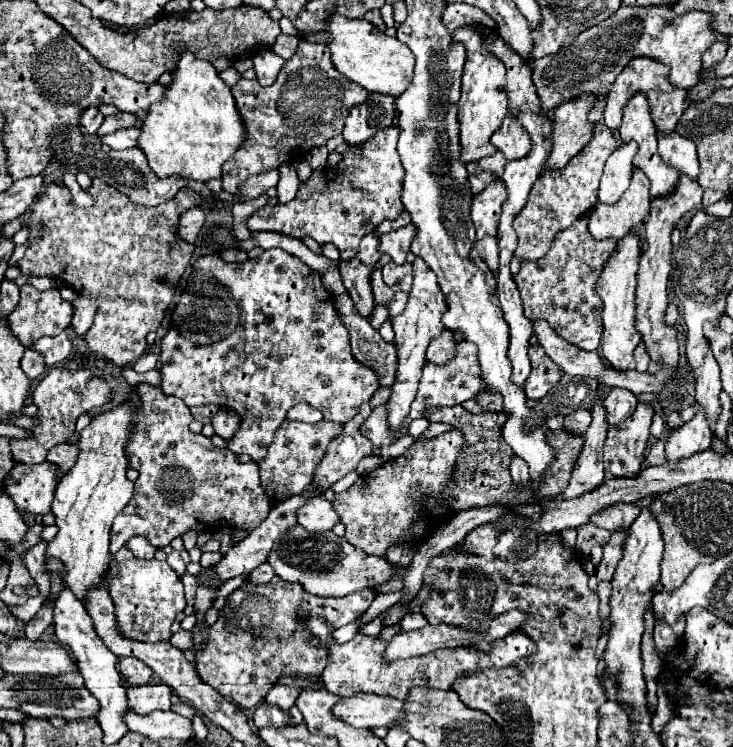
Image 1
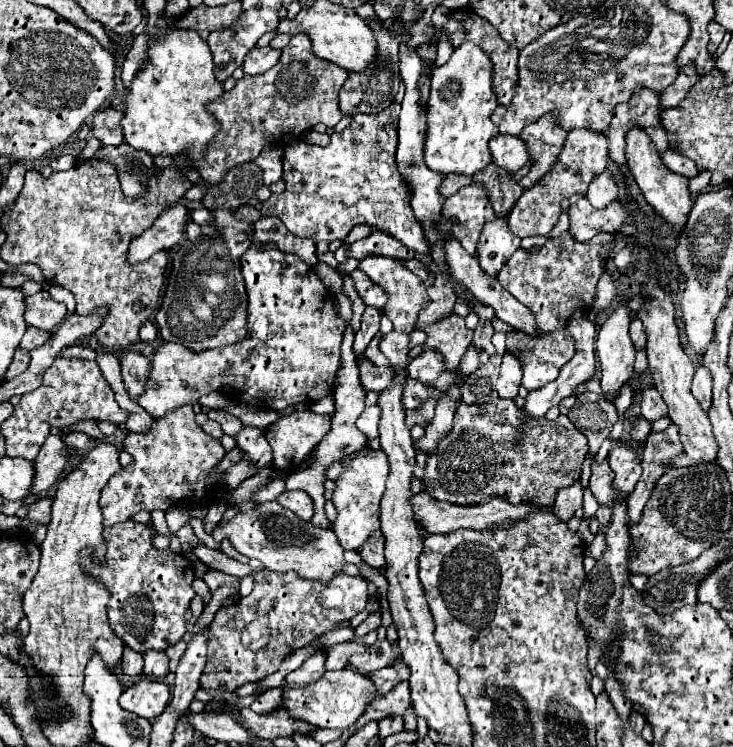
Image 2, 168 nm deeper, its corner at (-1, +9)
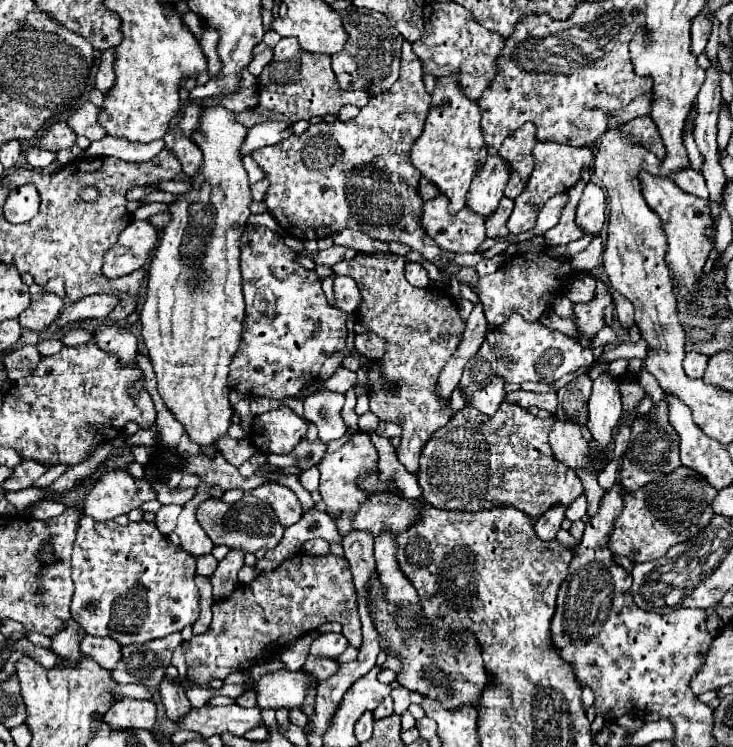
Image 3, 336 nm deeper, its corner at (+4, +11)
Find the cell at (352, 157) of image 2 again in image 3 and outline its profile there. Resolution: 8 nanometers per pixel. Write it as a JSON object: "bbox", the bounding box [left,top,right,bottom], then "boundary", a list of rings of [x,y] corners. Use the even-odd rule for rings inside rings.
{"bbox":[252,40,476,290],"boundary":[[[406,40],[398,84],[390,92],[374,96],[354,120],[312,124],[302,136],[290,136],[274,146],[252,152],[270,180],[264,196],[268,212],[288,236],[298,240],[318,240],[352,228],[380,242],[406,244],[432,262],[448,280],[456,278],[476,290],[476,268],[458,266],[456,262],[442,266],[440,254],[446,254],[446,250],[426,234],[420,222],[424,200],[420,198],[418,182],[422,174],[412,166],[410,150],[422,134],[428,108],[430,94],[422,82],[422,62],[412,52],[412,42]]]}

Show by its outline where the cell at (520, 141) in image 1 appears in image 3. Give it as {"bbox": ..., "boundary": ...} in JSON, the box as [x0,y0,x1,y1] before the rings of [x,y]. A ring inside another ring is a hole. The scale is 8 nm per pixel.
{"bbox":[468,154,510,216],"boundary":[[[490,154],[486,162],[480,164],[478,174],[474,176],[474,184],[470,186],[468,206],[488,216],[498,208],[500,198],[504,196],[504,188],[510,180],[510,164],[500,154]]]}

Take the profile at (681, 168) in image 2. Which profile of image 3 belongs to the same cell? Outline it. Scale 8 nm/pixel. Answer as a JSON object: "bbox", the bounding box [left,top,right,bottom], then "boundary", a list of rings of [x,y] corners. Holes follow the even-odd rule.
{"bbox":[668,168,708,198],"boundary":[[[680,168],[676,172],[670,172],[668,178],[680,186],[684,192],[690,192],[694,196],[700,196],[700,198],[708,198],[708,192],[706,192],[706,180],[702,174],[694,172],[692,168]]]}

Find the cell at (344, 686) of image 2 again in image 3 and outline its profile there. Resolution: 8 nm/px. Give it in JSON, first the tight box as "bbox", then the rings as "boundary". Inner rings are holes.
{"bbox":[254,670,314,710],"boundary":[[[278,670],[272,674],[264,674],[254,688],[258,694],[258,706],[270,710],[278,710],[278,708],[302,710],[308,690],[312,688],[310,678],[314,676],[306,670],[298,670],[298,672]]]}

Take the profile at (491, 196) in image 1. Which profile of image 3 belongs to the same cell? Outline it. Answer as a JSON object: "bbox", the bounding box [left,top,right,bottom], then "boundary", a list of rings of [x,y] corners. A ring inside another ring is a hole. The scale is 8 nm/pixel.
{"bbox":[422,194,488,252],"boundary":[[[440,194],[434,200],[424,202],[422,226],[440,248],[448,252],[476,252],[480,244],[488,238],[484,216],[476,214],[472,208],[462,208],[458,214],[448,212],[448,196]]]}

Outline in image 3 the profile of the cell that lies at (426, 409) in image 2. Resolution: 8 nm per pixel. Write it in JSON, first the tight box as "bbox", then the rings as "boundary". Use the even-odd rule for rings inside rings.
{"bbox":[332,252,464,474],"boundary":[[[362,252],[352,260],[334,264],[332,268],[336,276],[352,276],[362,292],[362,304],[356,312],[358,322],[364,324],[370,332],[388,340],[386,356],[382,360],[384,376],[376,384],[402,384],[398,388],[390,388],[390,392],[384,394],[378,394],[378,390],[370,388],[370,410],[376,412],[382,422],[394,422],[404,428],[400,436],[402,444],[398,448],[398,460],[416,474],[418,456],[426,440],[452,416],[450,406],[442,404],[434,396],[434,388],[438,384],[442,366],[450,360],[462,340],[464,320],[458,316],[456,302],[446,296],[446,292],[412,286],[404,276],[404,258],[398,254]]]}

